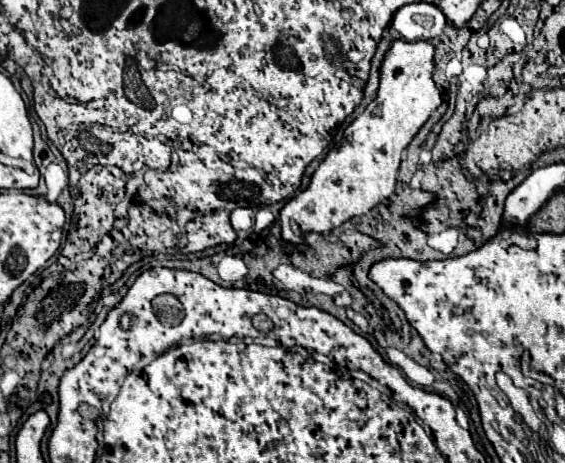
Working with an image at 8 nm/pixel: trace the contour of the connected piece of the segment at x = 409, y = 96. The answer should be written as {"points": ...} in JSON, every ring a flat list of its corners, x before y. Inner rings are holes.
{"points":[[393,39,391,47,387,49,381,69,379,69,379,91,375,101,367,105,367,109,347,127,347,135,353,135,353,141,343,141,337,149,331,149,327,157,321,161,317,171,311,177,309,187,289,199,285,207,279,213,279,225,281,225,281,235,289,243,303,243,303,235,309,231,315,231,319,235,329,233,331,229,339,227,343,221,363,215,371,211,375,205,379,205,383,199,393,195,395,183,397,183,397,171,401,163,401,153,409,147,417,131,425,125,425,121,435,113,435,109,443,103,441,91,435,85,433,79,435,71,435,47,429,41,403,41,403,39]]}

